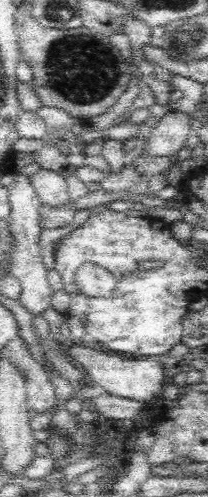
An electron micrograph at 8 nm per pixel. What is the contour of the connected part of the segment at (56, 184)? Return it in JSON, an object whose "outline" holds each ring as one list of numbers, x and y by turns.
{"outline":[[40,167,31,177,41,203,62,203,68,196,66,175,55,169]]}

